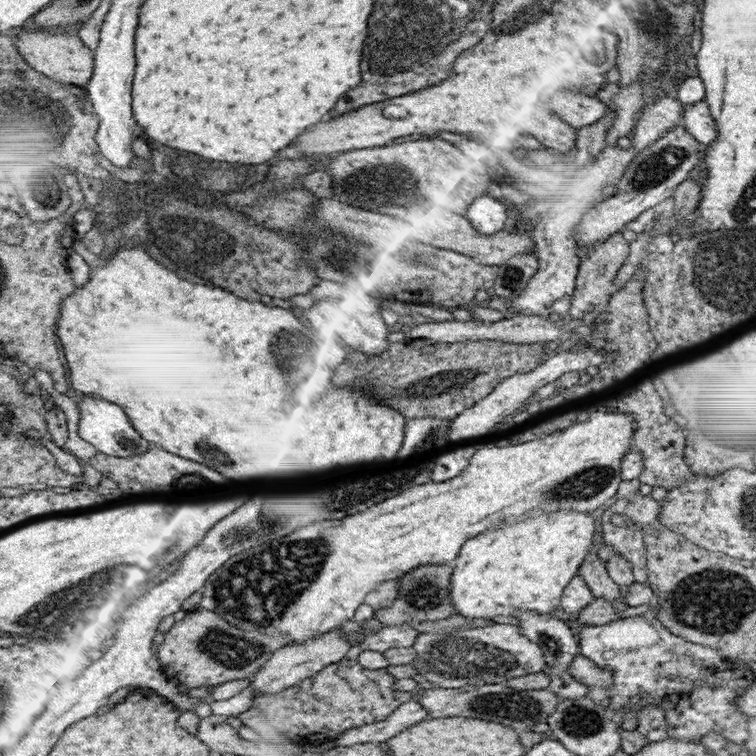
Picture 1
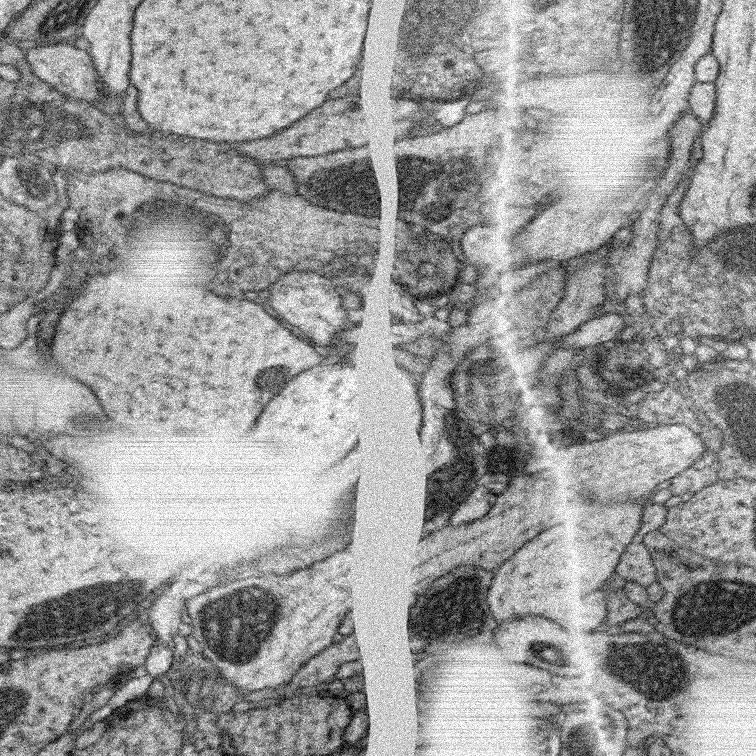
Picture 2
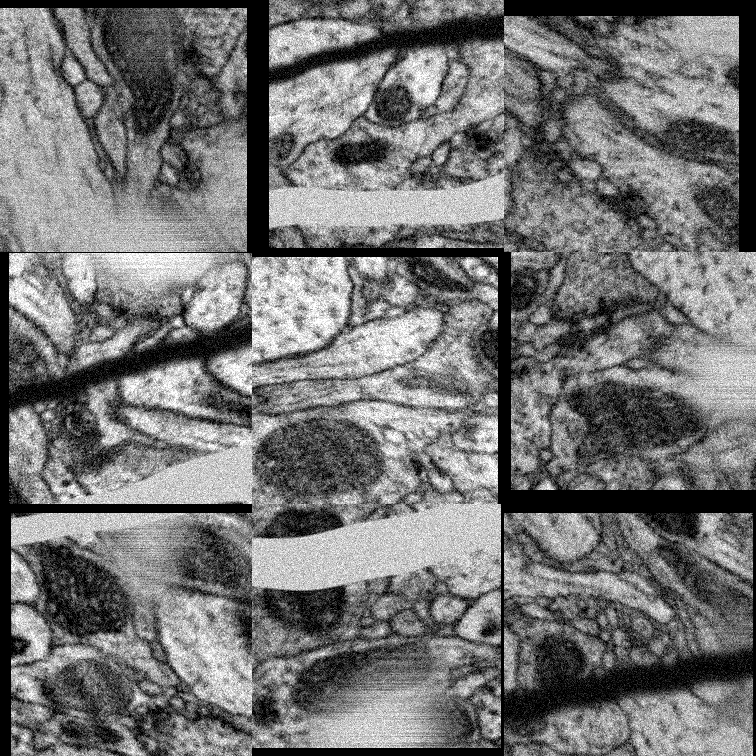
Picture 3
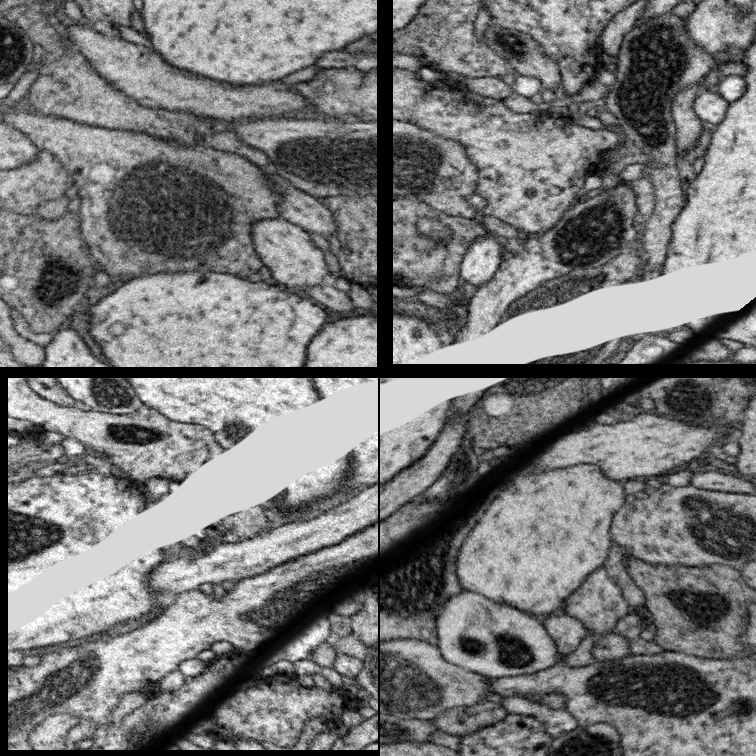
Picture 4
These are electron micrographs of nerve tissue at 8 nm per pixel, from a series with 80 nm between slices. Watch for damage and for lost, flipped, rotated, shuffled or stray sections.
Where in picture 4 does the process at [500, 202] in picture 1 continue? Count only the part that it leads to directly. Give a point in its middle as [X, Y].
[484, 260]

